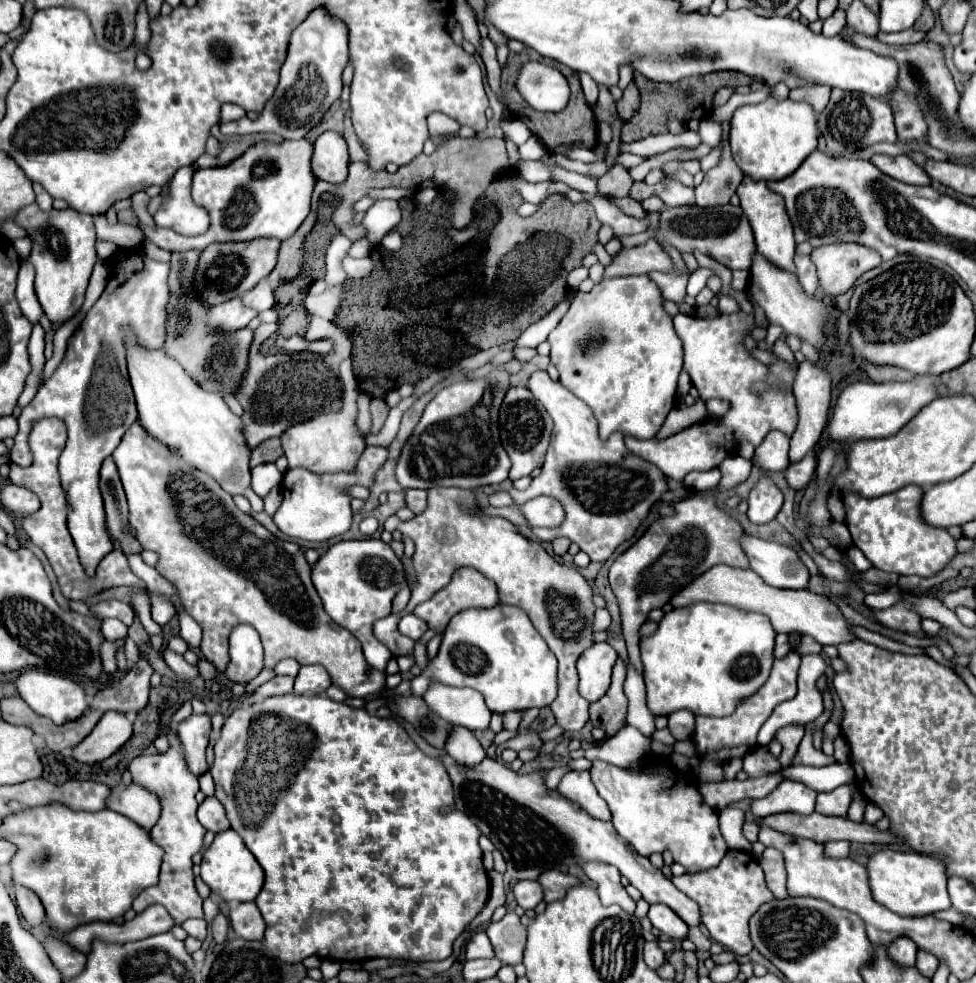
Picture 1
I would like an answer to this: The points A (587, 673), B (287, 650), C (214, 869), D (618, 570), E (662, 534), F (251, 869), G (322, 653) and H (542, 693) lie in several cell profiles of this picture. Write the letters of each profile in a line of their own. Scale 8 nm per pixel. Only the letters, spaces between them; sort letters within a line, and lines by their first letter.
A
B G
C F
D E
H

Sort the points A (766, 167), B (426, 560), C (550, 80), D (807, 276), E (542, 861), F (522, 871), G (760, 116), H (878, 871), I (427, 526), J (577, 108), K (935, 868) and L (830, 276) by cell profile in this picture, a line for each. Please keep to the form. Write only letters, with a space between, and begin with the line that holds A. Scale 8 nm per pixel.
A G
B I
C
D
E F
H K
J
L

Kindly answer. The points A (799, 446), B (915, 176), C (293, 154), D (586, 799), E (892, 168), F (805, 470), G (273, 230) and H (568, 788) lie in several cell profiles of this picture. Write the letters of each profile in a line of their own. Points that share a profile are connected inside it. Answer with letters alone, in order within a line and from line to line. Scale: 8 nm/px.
A
B E
C G
D H
F

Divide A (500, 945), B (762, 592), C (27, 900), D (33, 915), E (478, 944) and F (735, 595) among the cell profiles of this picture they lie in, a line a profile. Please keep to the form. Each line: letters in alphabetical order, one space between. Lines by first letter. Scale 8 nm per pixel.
A
B F
C D
E

